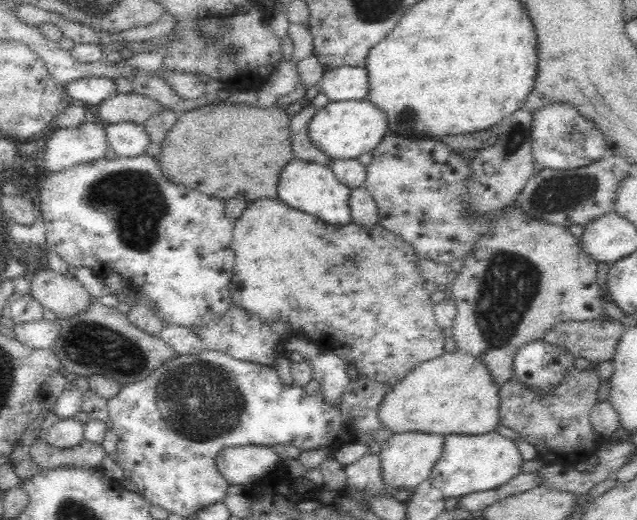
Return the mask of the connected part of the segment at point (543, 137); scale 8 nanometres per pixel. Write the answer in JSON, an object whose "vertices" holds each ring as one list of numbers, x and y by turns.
{"vertices":[[552,103,533,112,531,147,536,162,554,170,588,166,608,153,604,133,598,129,598,125,580,115,578,109,568,103]]}

